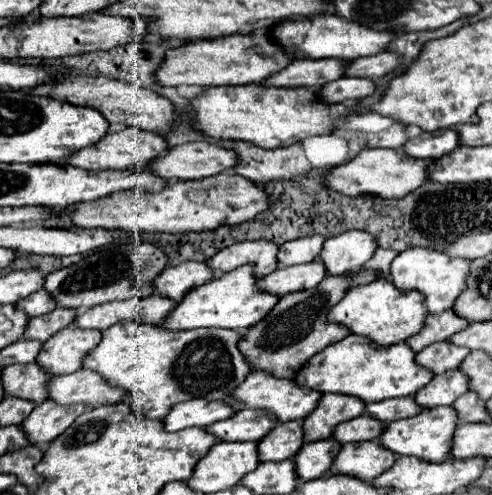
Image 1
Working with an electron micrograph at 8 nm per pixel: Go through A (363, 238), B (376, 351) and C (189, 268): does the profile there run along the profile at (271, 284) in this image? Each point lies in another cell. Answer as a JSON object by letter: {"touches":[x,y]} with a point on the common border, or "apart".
{"A":{"touches":[323,265]},"B":"apart","C":"apart"}

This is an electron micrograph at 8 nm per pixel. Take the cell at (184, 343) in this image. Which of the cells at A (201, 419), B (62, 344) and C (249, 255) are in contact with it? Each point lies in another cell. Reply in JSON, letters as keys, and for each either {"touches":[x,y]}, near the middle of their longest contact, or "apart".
{"A":{"touches":[191,399]},"B":{"touches":[93,348]},"C":"apart"}

